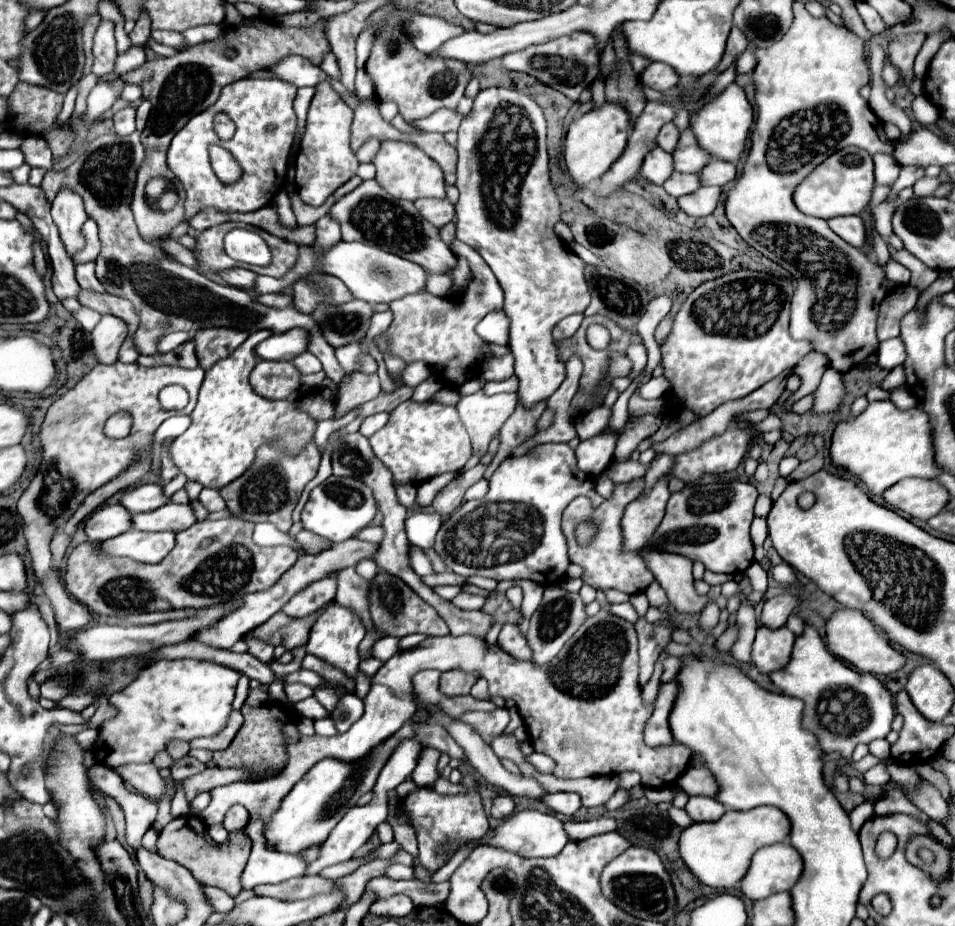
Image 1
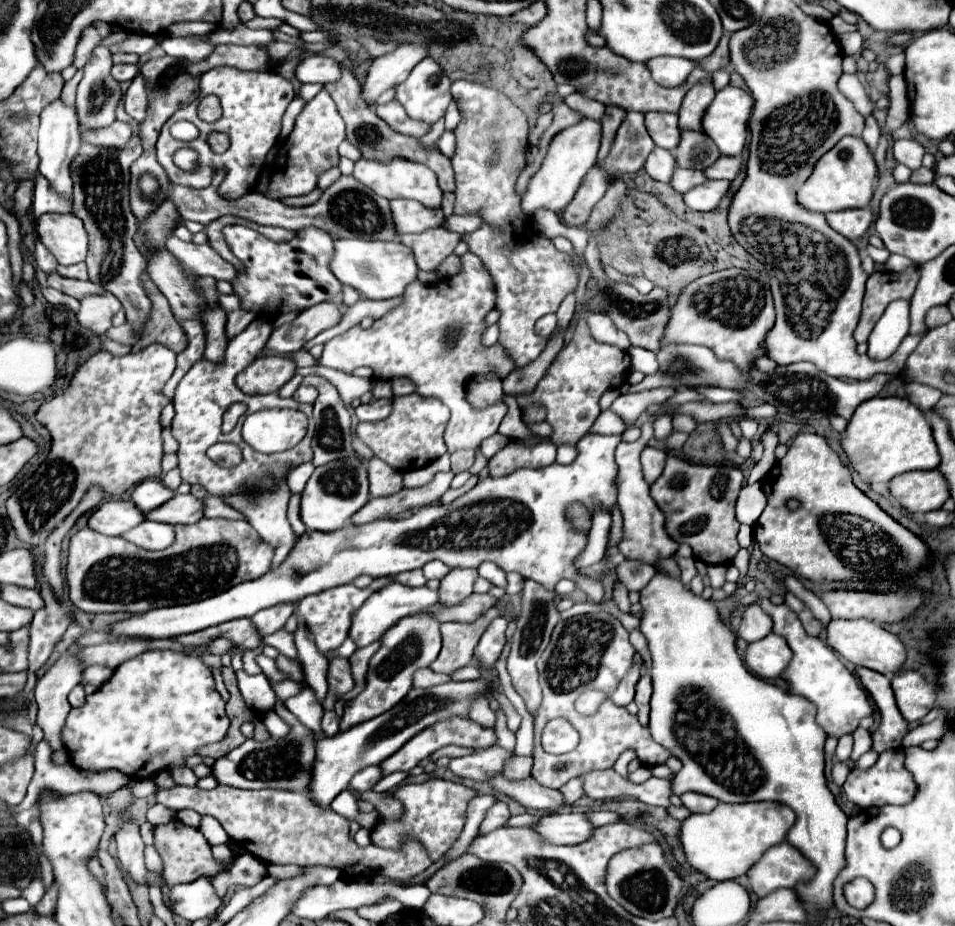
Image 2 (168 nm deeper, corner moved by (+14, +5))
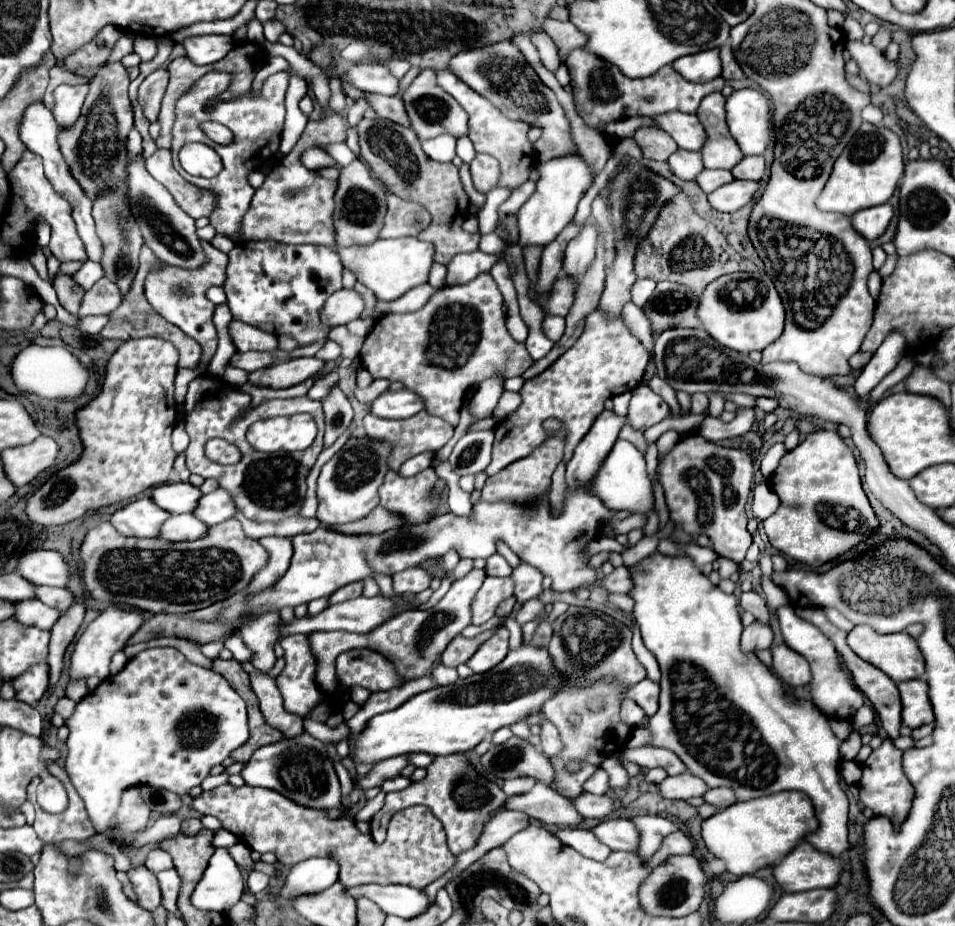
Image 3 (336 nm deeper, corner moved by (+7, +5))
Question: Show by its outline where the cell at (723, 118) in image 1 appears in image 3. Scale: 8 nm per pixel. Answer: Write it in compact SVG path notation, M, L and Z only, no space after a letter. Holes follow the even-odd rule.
M755 89L733 91L727 99L727 125L745 155L763 155L773 143L769 99Z

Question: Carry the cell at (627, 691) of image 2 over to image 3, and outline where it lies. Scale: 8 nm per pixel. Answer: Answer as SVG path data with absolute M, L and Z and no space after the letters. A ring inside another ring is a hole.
M629 699L621 703L621 721L625 721L625 725L635 729L635 727L641 727L643 719L645 719L645 711L641 711L641 707L637 703L633 703Z

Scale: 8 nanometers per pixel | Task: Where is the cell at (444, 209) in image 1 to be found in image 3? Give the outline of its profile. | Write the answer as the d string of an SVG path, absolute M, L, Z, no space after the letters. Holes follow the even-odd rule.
M389 195L387 203L389 209L379 239L417 235L431 223L431 215L425 213L425 207L417 203L407 203L403 199L397 199L397 195Z

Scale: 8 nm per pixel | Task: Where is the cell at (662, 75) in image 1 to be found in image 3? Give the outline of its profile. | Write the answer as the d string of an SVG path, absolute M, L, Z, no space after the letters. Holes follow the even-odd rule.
M719 49L713 51L701 51L701 53L693 53L693 55L685 55L679 57L673 67L689 81L693 83L705 83L709 79L715 79L721 75L721 57L719 57Z

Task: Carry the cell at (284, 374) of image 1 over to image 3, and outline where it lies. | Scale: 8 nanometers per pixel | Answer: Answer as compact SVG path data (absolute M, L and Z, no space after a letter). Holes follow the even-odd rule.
M297 357L297 359L289 359L273 367L267 367L267 369L253 371L249 375L249 383L261 385L261 387L273 387L273 389L293 387L293 385L303 383L305 379L319 375L323 367L325 367L325 361L317 357Z

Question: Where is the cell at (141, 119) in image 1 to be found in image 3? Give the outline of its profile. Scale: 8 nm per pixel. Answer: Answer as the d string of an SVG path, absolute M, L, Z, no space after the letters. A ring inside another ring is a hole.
M161 67L161 69L153 71L139 87L139 103L149 121L155 121L159 115L159 105L161 105L167 83L169 83L169 73L167 73L167 69Z

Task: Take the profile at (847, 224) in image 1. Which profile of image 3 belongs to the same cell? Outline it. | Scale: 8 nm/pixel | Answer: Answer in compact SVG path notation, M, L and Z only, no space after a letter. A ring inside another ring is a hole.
M889 203L869 207L869 209L863 209L863 211L857 211L855 215L851 215L851 223L853 223L855 231L859 231L869 241L881 237L885 233L887 225L891 223L891 219L893 219L893 207Z

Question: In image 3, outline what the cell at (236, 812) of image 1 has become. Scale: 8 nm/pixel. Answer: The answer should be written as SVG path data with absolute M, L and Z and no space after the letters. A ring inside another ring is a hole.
M223 785L203 791L195 797L193 809L201 815L217 817L223 823L223 829L237 835L239 841L253 851L273 851L281 865L295 865L309 857L333 857L341 865L345 887L403 883L421 889L451 871L455 863L455 855L447 847L443 823L425 805L405 807L395 813L391 817L387 839L381 845L375 845L371 835L359 833L355 821L349 817L329 819L325 811L301 807L281 793L263 787Z

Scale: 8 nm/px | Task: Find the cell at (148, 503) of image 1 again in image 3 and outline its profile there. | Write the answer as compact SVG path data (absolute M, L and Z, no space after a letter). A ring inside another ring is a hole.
M181 481L159 485L151 491L153 501L159 507L163 507L165 511L171 511L173 515L195 511L201 495L203 493L199 487L195 487L191 483L181 483Z

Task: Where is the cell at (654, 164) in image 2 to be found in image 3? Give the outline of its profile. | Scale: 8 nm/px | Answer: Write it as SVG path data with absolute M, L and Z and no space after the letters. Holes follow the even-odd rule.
M683 149L675 151L669 157L669 165L671 165L671 171L681 179L695 179L705 169L701 163L699 151L683 151Z

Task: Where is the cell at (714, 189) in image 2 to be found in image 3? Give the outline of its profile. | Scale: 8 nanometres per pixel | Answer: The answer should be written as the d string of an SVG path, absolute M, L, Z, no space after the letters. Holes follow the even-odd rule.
M733 181L733 183L727 183L723 187L719 187L717 191L713 191L709 195L709 203L713 207L717 207L717 211L725 211L725 213L733 213L741 207L745 207L755 191L759 189L759 183L755 181Z

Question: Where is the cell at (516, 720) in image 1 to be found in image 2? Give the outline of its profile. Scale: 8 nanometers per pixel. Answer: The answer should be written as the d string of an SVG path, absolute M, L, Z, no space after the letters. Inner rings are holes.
M514 755L514 759L510 759L510 763L506 763L504 775L508 779L526 779L526 777L530 777L530 769L532 769L532 757Z

